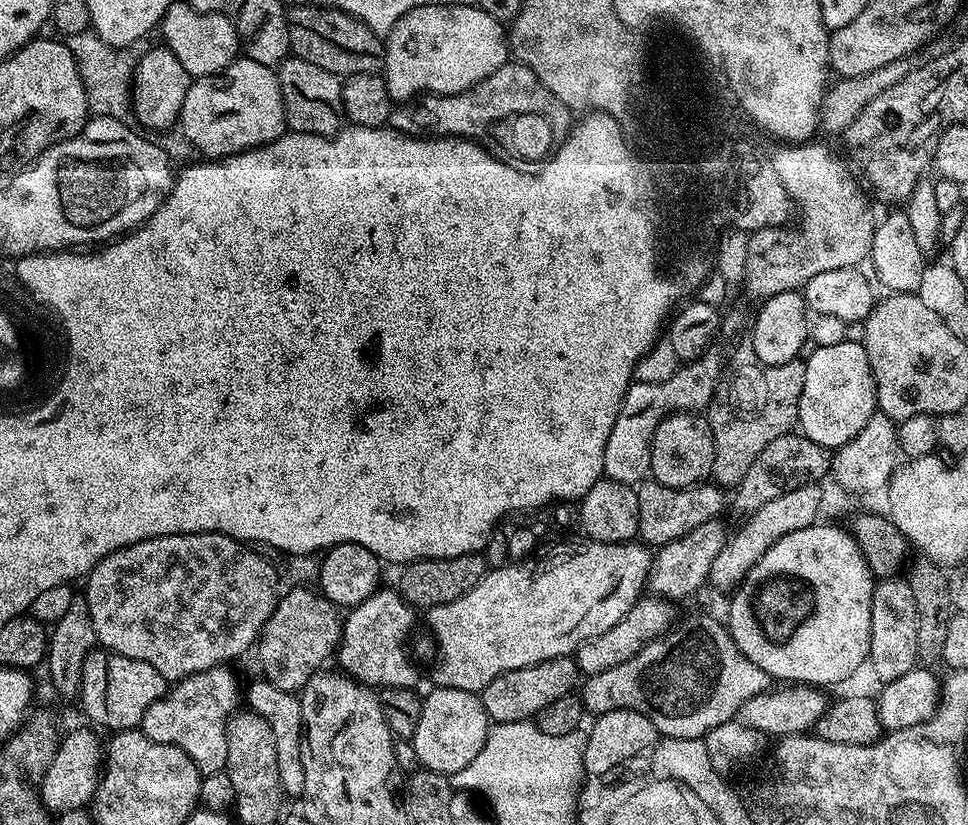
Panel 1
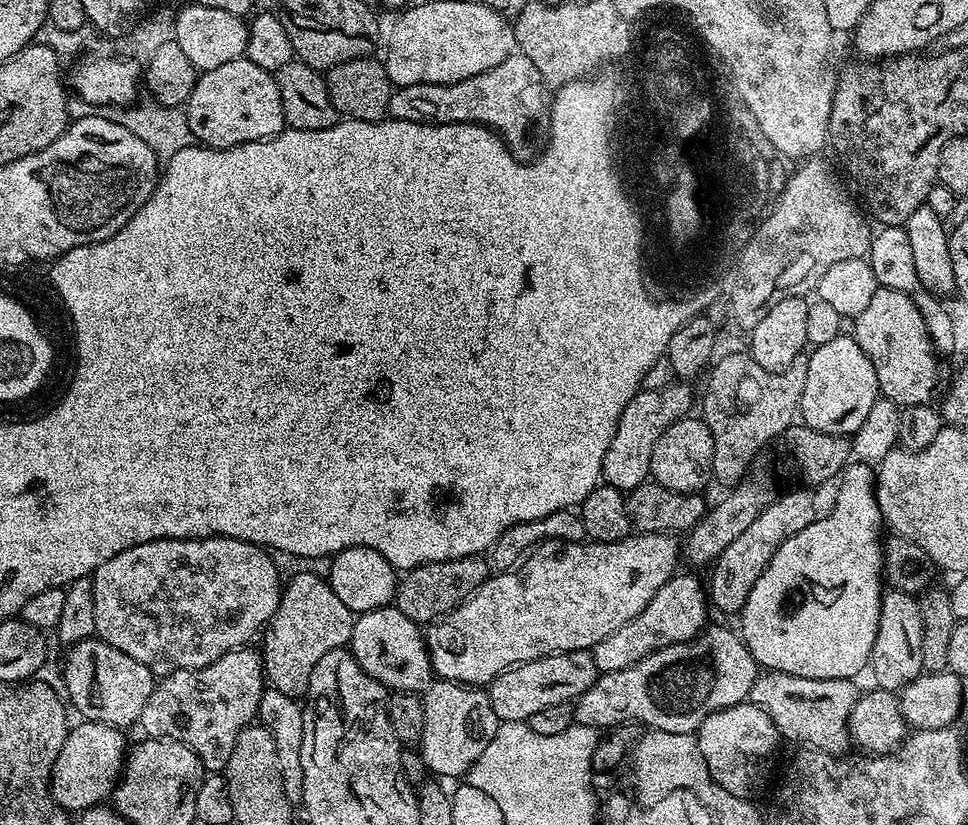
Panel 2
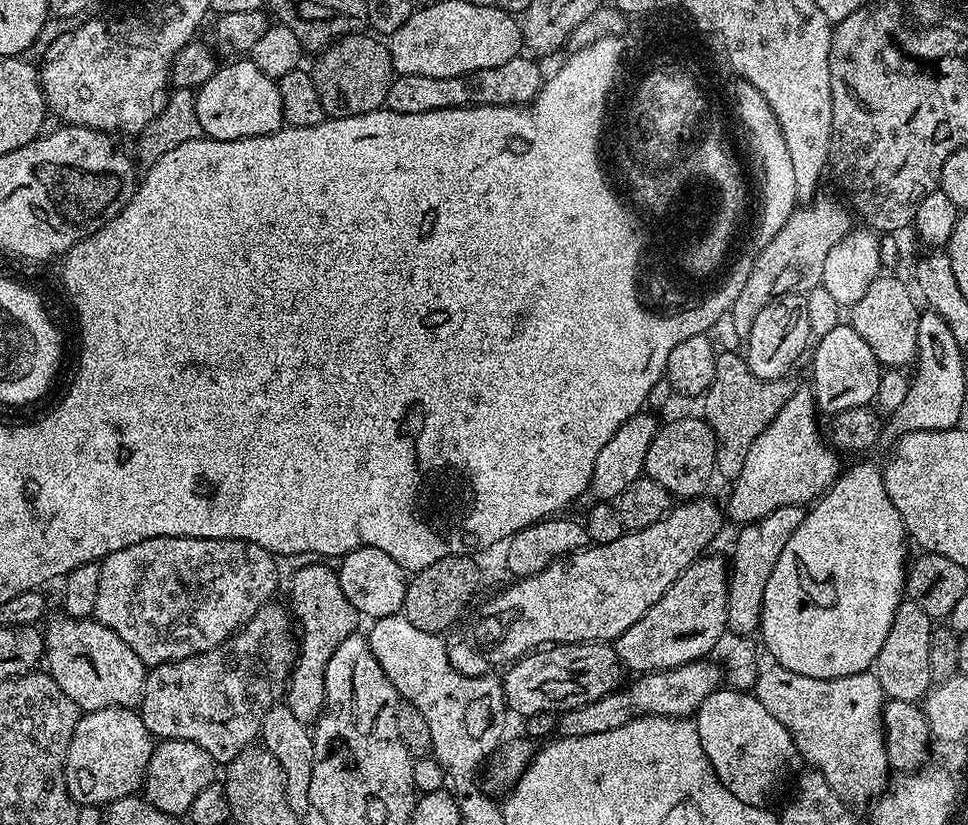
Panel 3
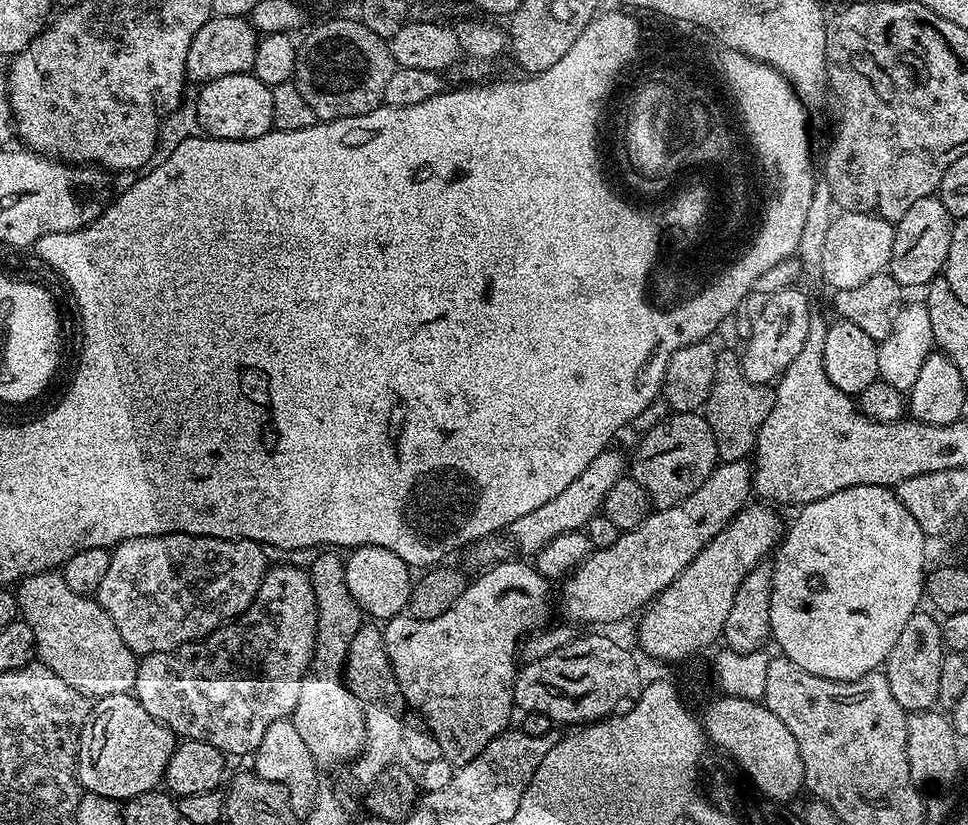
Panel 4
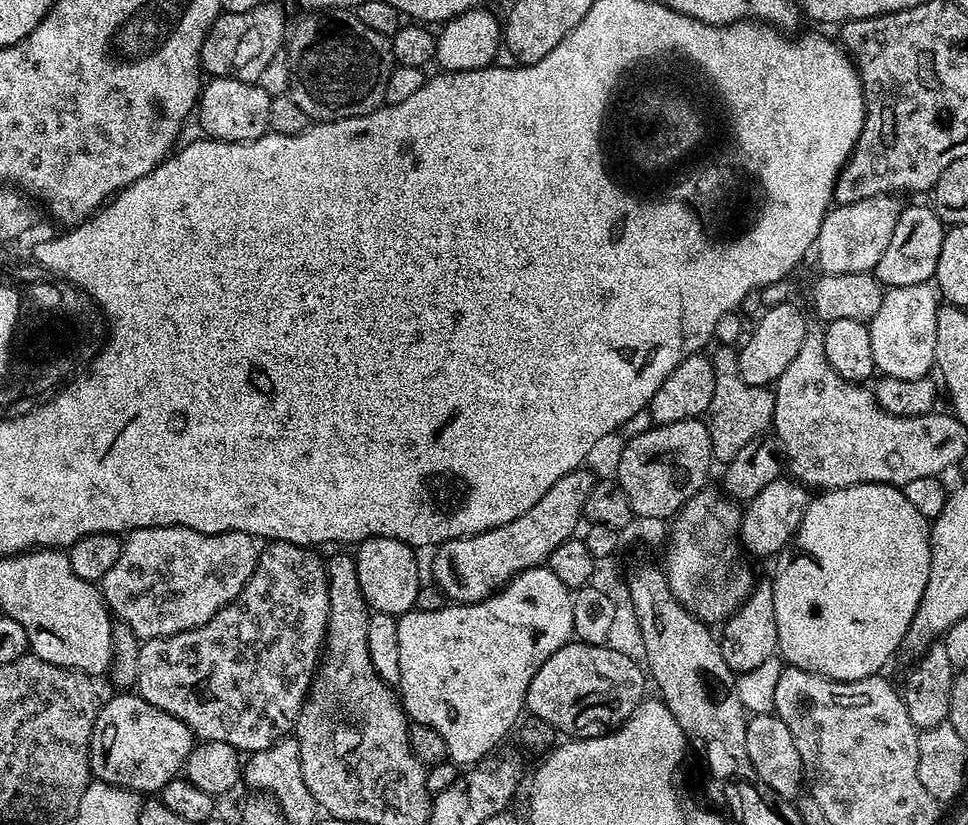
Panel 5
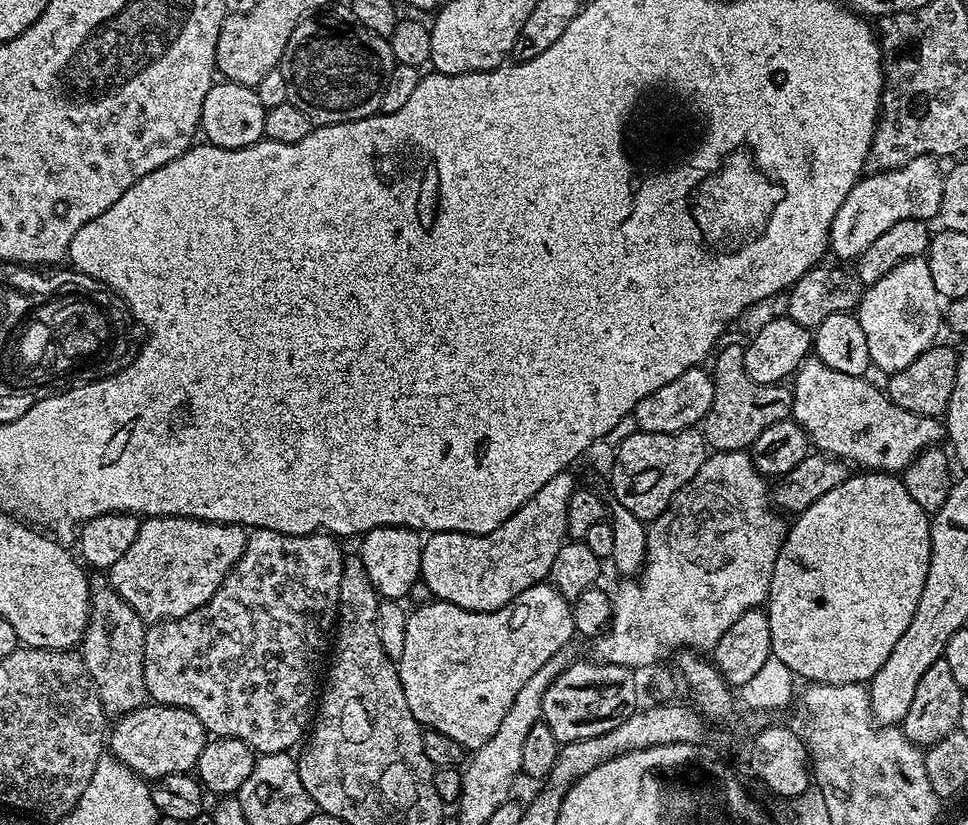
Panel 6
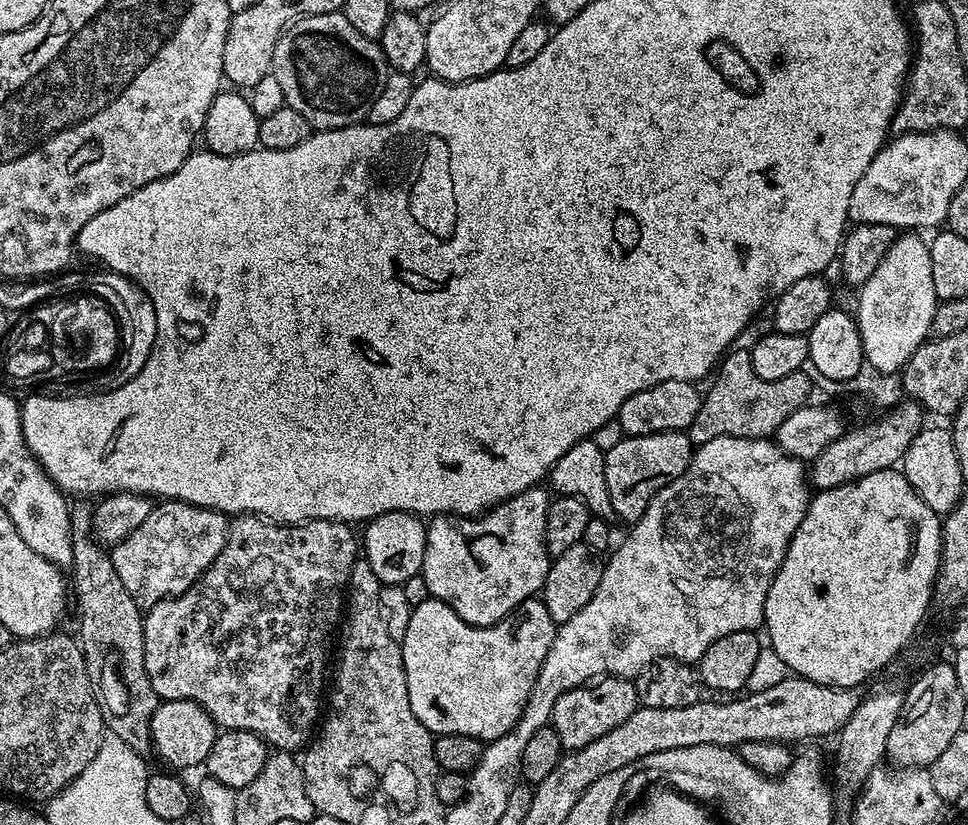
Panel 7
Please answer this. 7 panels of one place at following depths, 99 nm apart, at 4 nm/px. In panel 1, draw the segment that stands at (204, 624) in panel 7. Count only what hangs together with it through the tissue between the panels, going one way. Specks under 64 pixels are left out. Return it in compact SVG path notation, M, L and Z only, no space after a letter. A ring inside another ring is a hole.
M228 666L211 668L173 683L164 699L154 702L144 715L144 736L154 742L178 746L198 766L201 777L223 772L226 766L226 726L238 708L232 670Z

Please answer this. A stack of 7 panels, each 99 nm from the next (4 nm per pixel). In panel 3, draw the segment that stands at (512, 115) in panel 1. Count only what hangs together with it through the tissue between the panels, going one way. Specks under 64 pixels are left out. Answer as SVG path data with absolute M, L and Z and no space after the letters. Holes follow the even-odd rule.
M521 54L510 58L510 62L502 62L502 66L490 66L486 70L474 70L465 76L454 78L426 78L426 74L406 74L393 79L390 90L384 99L384 107L398 114L426 114L426 110L446 110L447 108L468 108L472 104L486 106L502 106L503 104L531 104L532 99L540 93L542 75L535 59Z

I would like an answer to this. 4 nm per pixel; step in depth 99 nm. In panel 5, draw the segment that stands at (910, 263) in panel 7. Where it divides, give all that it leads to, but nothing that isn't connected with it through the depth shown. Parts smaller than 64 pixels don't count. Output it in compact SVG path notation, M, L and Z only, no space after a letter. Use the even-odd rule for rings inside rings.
M931 283L898 286L885 291L882 306L878 306L874 318L867 321L870 350L874 350L874 362L883 375L917 380L933 371L936 362L934 338L938 334L941 309L936 300L938 292Z

